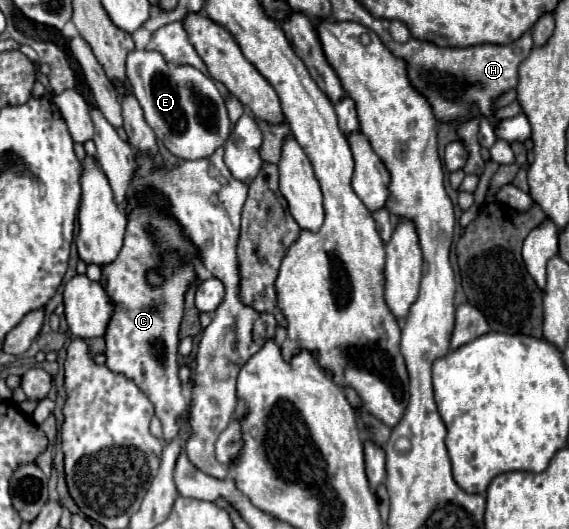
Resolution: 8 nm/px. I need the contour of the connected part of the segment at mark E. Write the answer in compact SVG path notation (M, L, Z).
M132 51L126 61L126 77L144 111L146 123L172 155L186 161L198 161L226 145L232 135L232 123L224 97L208 75L200 73L196 67L168 65L156 51Z

